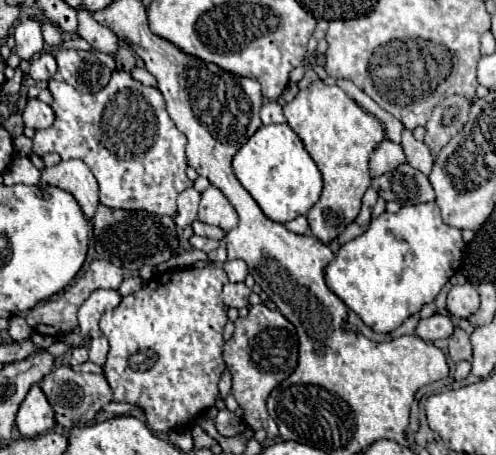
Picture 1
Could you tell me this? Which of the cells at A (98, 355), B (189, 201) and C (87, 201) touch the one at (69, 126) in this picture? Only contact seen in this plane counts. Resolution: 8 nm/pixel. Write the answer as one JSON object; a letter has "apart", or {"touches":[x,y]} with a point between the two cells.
{"A":"apart","B":{"touches":[177,198]},"C":{"touches":[89,171]}}

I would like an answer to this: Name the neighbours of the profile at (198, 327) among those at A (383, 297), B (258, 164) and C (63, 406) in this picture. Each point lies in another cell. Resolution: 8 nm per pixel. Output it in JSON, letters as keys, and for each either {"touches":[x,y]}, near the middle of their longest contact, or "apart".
{"A":"apart","B":"apart","C":{"touches":[109,386]}}

